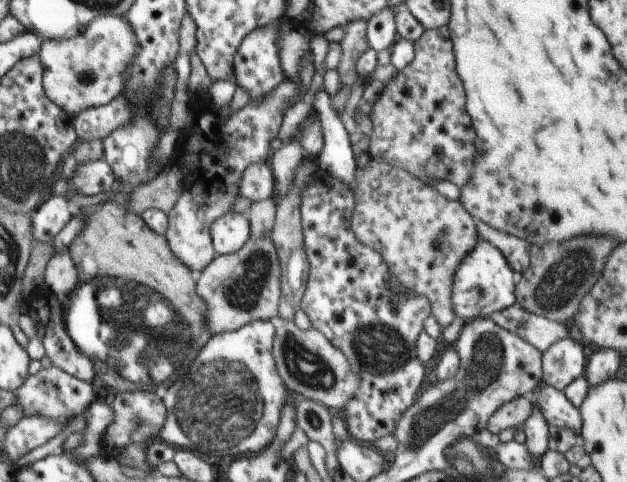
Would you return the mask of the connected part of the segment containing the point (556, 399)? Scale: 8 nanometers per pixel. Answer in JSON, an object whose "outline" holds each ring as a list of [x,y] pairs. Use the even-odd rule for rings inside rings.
{"outline":[[[541,384],[534,392],[534,399],[548,425],[574,429],[578,435],[581,435],[580,411],[561,390]]]}

